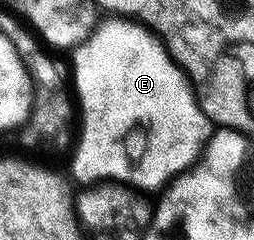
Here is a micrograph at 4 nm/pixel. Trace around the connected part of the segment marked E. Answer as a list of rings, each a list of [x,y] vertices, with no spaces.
[[[129,17],[106,19],[109,19],[106,23],[98,22],[88,37],[71,51],[71,83],[79,100],[79,123],[81,119],[81,140],[73,155],[72,178],[77,178],[81,185],[112,181],[145,193],[156,192],[200,159],[215,127],[197,103],[193,85],[185,72],[174,63],[164,43],[148,27]]]

